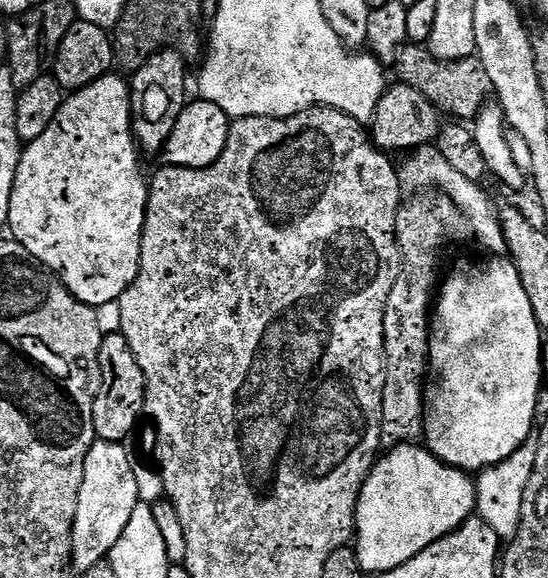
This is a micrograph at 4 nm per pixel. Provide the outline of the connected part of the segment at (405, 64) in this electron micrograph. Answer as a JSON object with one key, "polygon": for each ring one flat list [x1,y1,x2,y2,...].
{"polygon":[[406,42,398,51,395,69,397,68,396,79,400,83,411,86,411,90,419,90,423,98,427,98,445,114,450,112,450,117,456,118,461,122,472,121,481,112,487,103,487,97,492,93,493,86,491,78,487,78,487,70,483,70,483,62,476,56,463,58,462,60,440,60,430,54,428,47,421,42]]}

